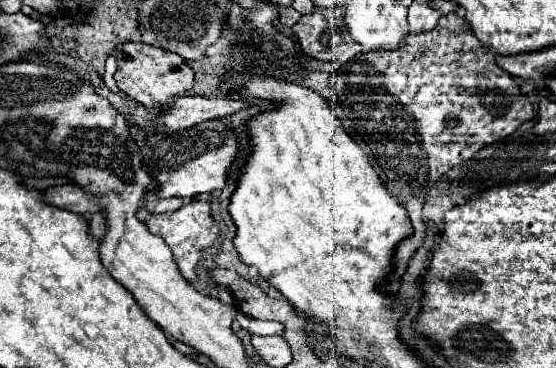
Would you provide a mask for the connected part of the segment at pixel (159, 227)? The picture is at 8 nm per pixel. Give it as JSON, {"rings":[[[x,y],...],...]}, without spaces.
{"rings":[[[192,199],[188,205],[182,205],[178,211],[172,213],[150,213],[146,207],[142,207],[136,217],[156,235],[160,235],[166,245],[172,249],[174,259],[182,271],[182,275],[188,281],[196,281],[196,265],[202,259],[202,249],[212,247],[218,241],[220,235],[220,227],[214,221],[214,217],[210,215],[210,203],[208,201],[200,201],[200,199]]]}

